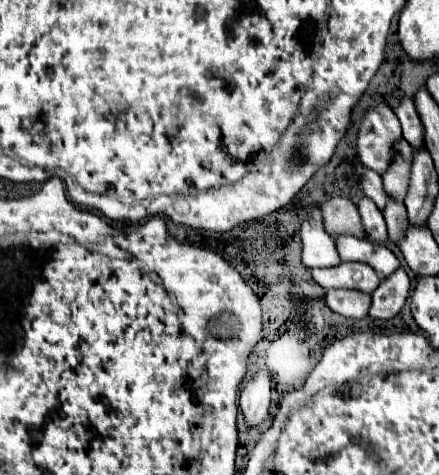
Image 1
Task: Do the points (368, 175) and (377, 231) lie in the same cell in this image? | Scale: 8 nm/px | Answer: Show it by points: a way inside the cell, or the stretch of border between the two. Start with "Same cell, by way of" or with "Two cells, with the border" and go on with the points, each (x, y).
Two cells, with the border (362, 195), (366, 195), (370, 200), (373, 200), (382, 211)

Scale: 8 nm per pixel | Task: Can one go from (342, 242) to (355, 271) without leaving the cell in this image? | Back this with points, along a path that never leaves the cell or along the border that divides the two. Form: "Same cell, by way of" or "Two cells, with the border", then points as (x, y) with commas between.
Two cells, with the border (341, 261), (363, 262), (369, 264), (370, 266), (372, 266), (374, 270), (376, 270), (376, 272), (378, 272), (378, 274), (381, 277)

